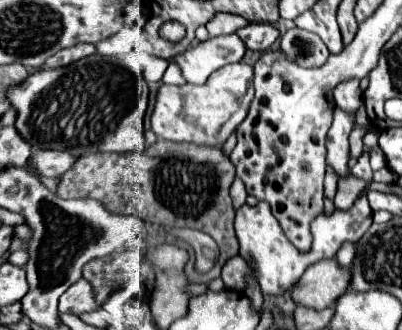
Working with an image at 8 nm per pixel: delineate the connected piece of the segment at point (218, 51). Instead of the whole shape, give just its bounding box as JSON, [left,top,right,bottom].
[167,35,247,83]

